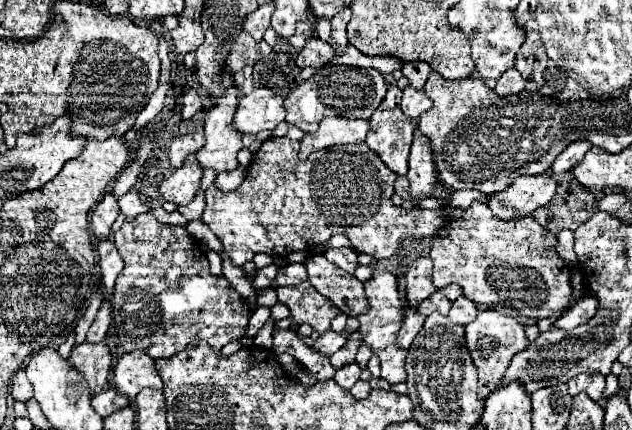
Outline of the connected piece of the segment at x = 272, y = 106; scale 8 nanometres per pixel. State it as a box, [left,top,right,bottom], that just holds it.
[232,88,286,134]

